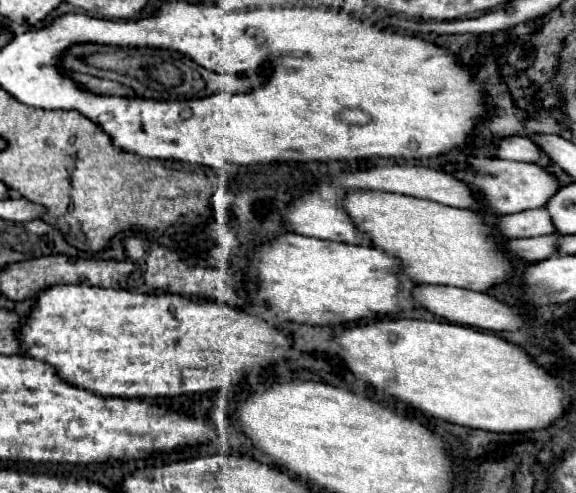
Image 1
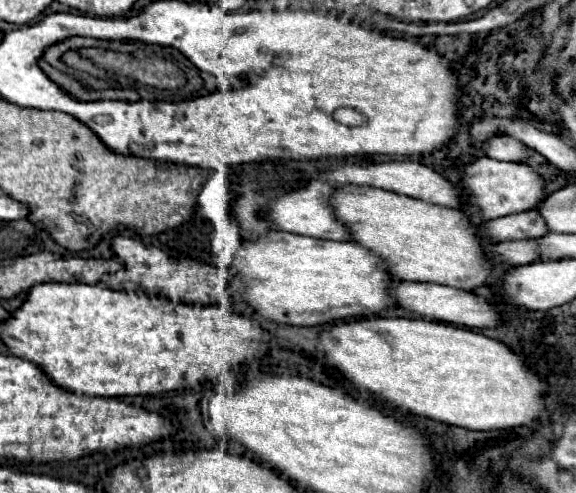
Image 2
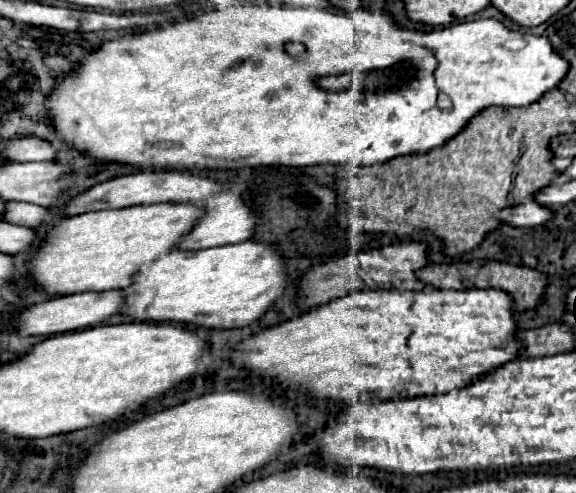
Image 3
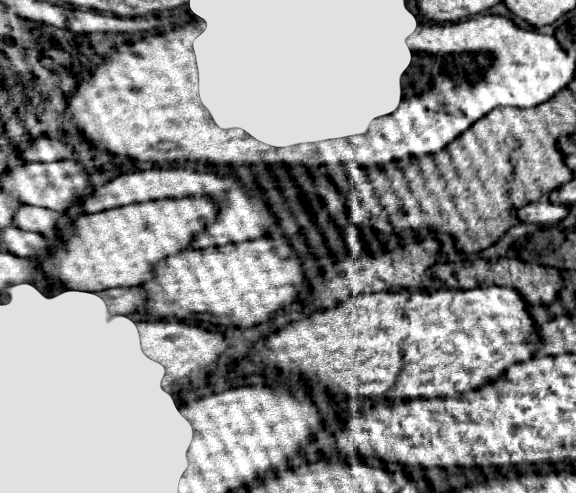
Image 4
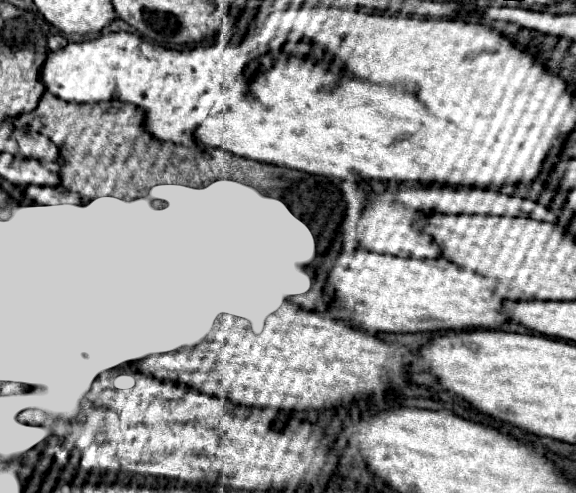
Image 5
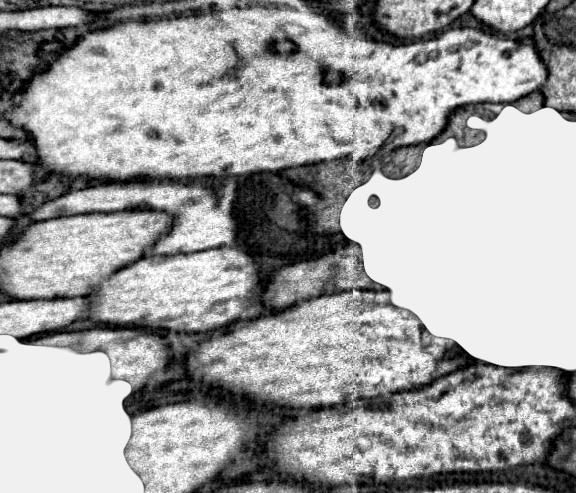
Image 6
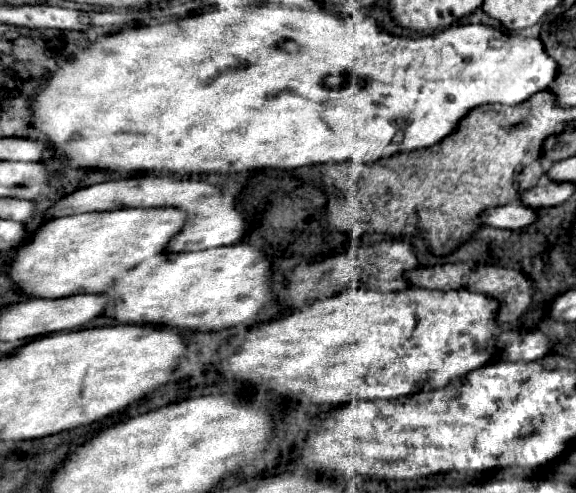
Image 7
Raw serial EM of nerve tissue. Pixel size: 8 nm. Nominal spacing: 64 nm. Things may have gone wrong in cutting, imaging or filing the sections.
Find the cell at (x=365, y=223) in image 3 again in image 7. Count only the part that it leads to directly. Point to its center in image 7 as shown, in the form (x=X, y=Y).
(x=443, y=191)

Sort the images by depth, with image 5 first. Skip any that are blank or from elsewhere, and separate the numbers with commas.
5, 6, 7, 3, 4, 1, 2

